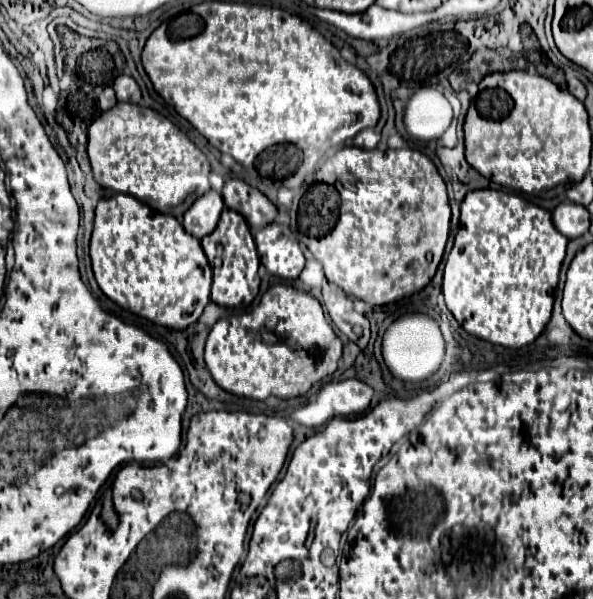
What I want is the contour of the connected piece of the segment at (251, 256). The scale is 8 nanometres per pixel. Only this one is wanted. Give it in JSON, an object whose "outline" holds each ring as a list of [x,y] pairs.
{"outline":[[[225,209],[221,213],[221,221],[217,229],[201,239],[209,265],[213,269],[213,287],[211,299],[221,307],[249,307],[251,301],[259,293],[259,253],[255,249],[253,237],[249,233],[249,225],[237,211]]]}

